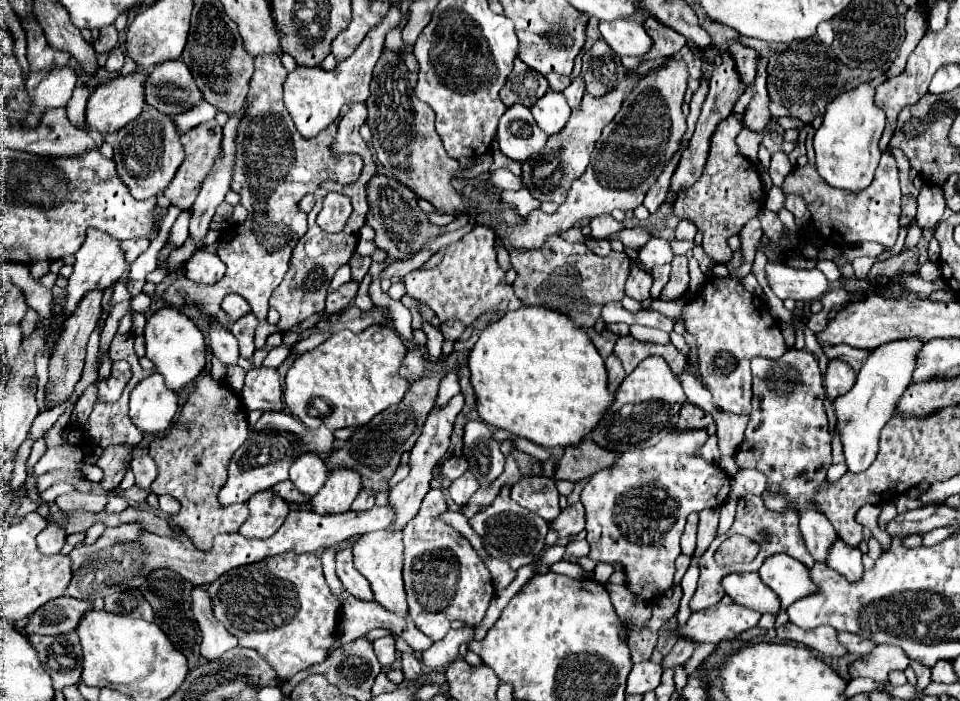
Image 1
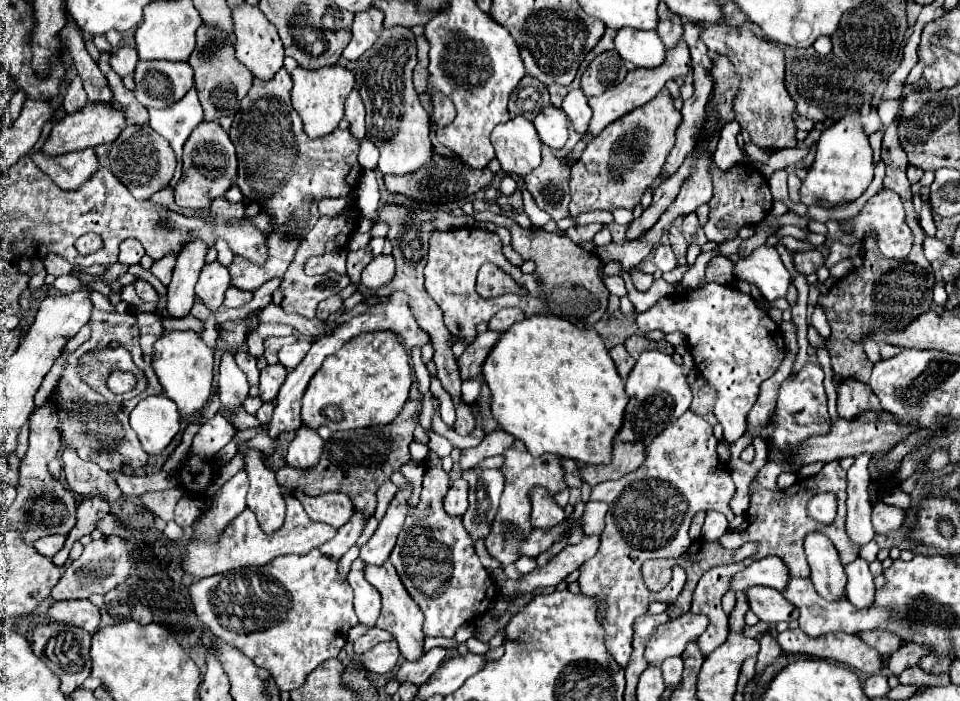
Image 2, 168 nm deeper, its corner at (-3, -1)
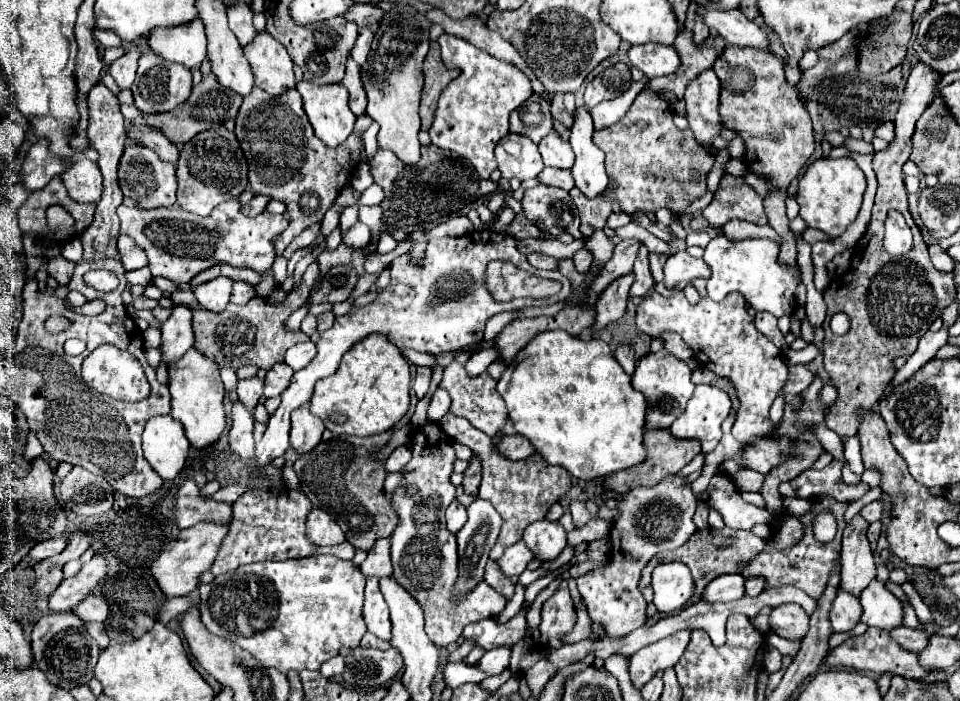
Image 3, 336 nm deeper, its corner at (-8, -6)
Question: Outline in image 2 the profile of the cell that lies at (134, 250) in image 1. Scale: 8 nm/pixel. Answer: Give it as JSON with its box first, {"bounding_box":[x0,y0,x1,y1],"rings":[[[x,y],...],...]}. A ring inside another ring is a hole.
{"bounding_box":[119,239,145,265],"rings":[[[125,239],[125,241],[121,243],[119,263],[123,263],[123,265],[133,265],[133,263],[139,263],[143,255],[145,255],[145,249],[141,247],[141,243],[139,243],[137,239]]]}

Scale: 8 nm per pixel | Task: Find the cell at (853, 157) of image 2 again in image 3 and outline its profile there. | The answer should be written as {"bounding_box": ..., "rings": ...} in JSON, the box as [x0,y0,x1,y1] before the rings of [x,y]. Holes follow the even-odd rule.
{"bounding_box":[796,158,866,238],"rings":[[[820,158],[806,166],[798,182],[796,202],[800,216],[810,228],[818,228],[830,238],[840,236],[858,216],[862,196],[866,190],[866,176],[852,158]]]}

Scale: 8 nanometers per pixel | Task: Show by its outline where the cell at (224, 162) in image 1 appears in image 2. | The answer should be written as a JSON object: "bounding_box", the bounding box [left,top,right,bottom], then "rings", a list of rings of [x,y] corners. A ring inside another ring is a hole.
{"bounding_box":[167,239,209,317],"rings":[[[191,239],[179,253],[177,265],[173,269],[173,279],[167,287],[167,311],[173,317],[189,315],[195,299],[195,283],[205,265],[205,255],[209,245],[201,239]]]}

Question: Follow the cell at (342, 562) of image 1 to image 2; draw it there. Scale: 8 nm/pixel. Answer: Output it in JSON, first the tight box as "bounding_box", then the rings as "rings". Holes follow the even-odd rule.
{"bounding_box":[347,559,381,625],"rings":[[[361,559],[353,561],[347,581],[355,591],[355,613],[359,617],[359,623],[375,625],[379,611],[381,611],[381,597],[379,597],[377,589],[369,581],[365,581]]]}

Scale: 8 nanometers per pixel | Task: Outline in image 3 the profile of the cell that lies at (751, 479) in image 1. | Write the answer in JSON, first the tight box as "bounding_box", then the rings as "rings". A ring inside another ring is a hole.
{"bounding_box":[790,458,868,502],"rings":[[[834,458],[822,470],[814,470],[814,468],[804,470],[790,484],[796,488],[798,496],[804,498],[804,500],[830,496],[838,502],[848,502],[848,500],[862,498],[868,488],[864,484],[858,484],[858,486],[844,484],[842,476],[840,476],[840,470],[842,470],[842,462]]]}

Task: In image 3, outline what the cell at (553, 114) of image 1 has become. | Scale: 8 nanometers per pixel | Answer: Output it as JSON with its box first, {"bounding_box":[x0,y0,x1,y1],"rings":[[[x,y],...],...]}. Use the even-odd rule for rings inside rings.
{"bounding_box":[540,132,574,170],"rings":[[[550,132],[542,142],[540,142],[540,154],[544,160],[544,166],[560,168],[560,170],[570,170],[574,164],[574,152],[570,148],[570,142],[562,140],[556,132]]]}

